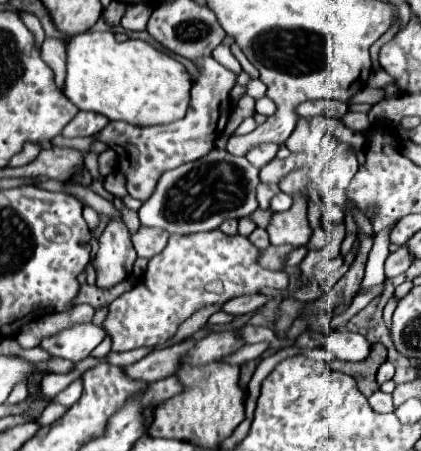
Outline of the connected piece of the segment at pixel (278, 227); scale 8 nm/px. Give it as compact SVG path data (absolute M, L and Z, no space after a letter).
M294 194L292 198L294 198L292 208L286 212L274 214L274 218L268 224L270 242L274 246L280 246L280 244L306 246L312 236L312 228L306 218L306 202L308 202L306 194Z

